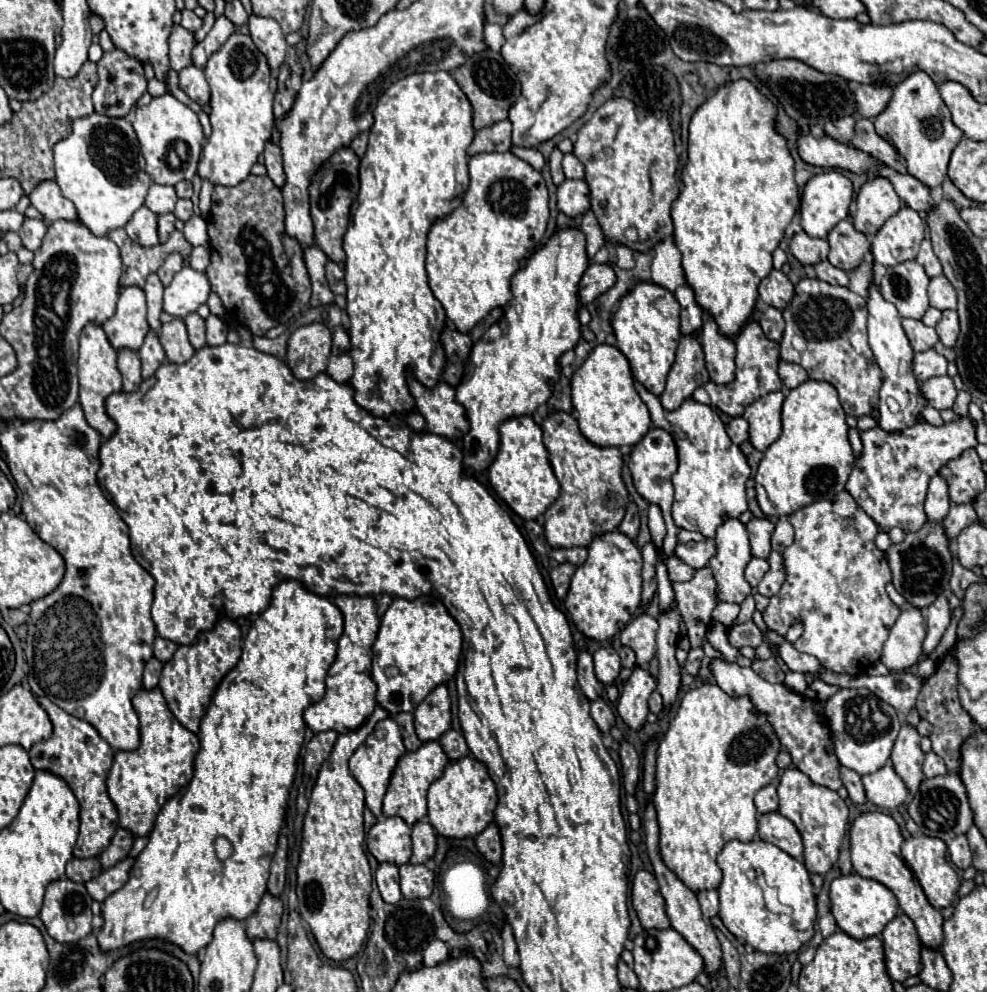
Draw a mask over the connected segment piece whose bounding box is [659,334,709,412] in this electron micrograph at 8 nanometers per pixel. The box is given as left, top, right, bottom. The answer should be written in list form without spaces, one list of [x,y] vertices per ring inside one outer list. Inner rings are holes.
[[[699,334],[681,336],[679,348],[675,354],[675,362],[667,376],[665,392],[659,396],[661,406],[665,410],[677,410],[685,398],[693,394],[693,390],[701,384],[709,382],[709,374],[705,370],[703,350],[699,342]]]

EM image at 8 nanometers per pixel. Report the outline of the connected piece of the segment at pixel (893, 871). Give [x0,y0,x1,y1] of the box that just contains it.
[849,812,943,950]

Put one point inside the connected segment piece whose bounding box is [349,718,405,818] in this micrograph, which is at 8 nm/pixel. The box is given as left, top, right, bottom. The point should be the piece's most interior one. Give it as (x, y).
(373, 763)

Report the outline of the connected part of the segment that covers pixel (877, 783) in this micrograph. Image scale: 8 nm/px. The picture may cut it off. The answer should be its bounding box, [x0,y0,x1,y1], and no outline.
[863,764,909,810]

